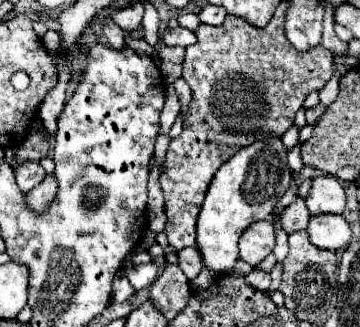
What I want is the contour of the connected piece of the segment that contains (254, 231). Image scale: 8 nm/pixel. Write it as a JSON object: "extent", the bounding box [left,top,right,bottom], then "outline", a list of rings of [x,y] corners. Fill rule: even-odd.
{"extent":[240,221,274,267],"outline":[[[270,221],[250,225],[240,237],[240,259],[256,267],[274,249],[274,229]]]}

